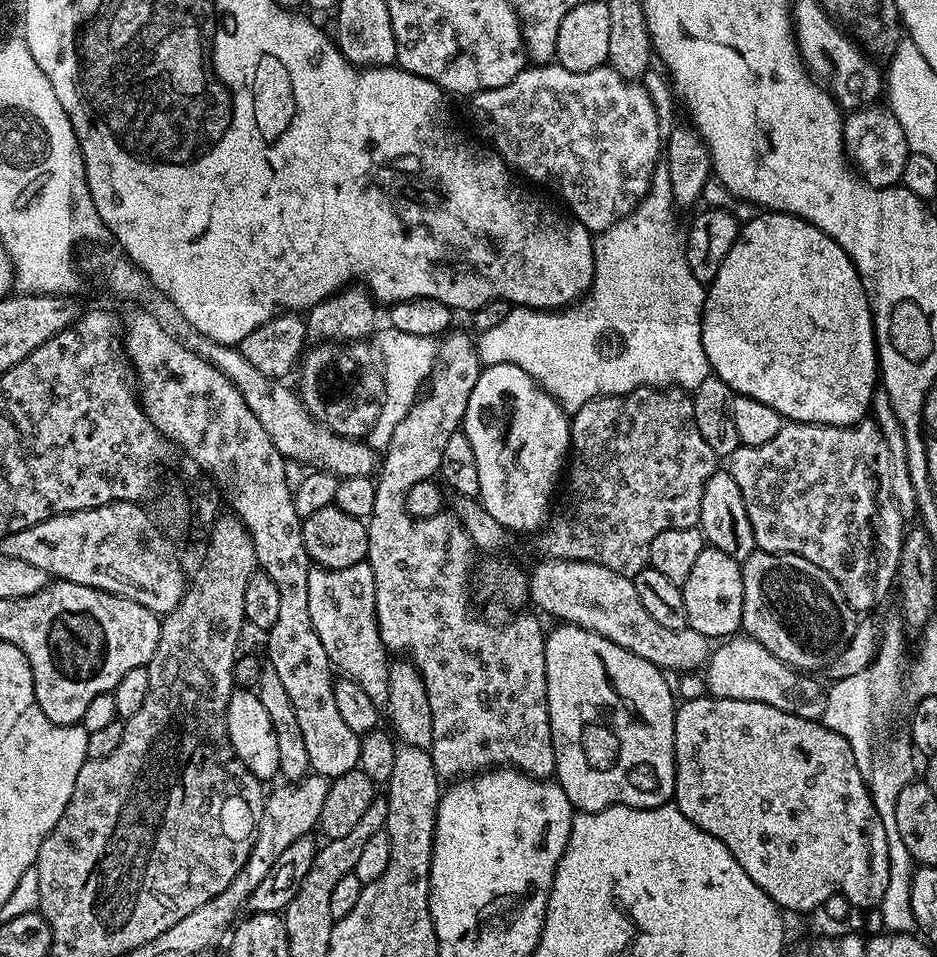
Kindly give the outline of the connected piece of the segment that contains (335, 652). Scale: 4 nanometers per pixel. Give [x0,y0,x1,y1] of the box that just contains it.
[308,562,390,706]

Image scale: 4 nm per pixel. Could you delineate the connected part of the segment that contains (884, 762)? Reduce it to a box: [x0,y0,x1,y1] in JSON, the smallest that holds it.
[822,626,917,934]

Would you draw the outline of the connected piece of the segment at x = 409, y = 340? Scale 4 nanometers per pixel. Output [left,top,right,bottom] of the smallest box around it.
[366,326,434,450]

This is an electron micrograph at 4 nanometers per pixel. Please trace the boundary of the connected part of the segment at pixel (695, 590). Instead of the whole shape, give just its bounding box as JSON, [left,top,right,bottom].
[682,546,744,638]

